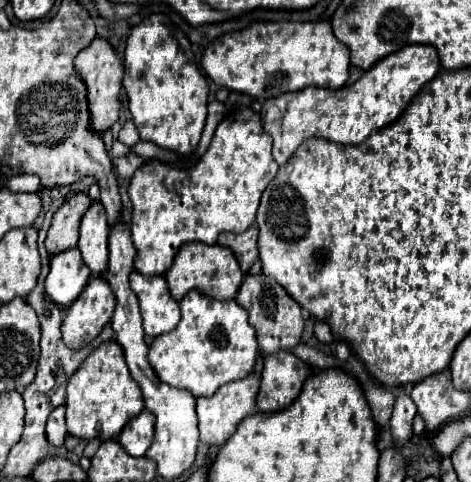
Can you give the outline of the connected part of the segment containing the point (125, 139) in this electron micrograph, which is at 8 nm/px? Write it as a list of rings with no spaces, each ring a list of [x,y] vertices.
[[[131,120],[121,128],[121,132],[119,132],[119,142],[123,142],[123,144],[131,147],[135,145],[135,142],[139,140],[139,136],[137,136],[137,130],[133,128],[133,124],[131,124]]]

